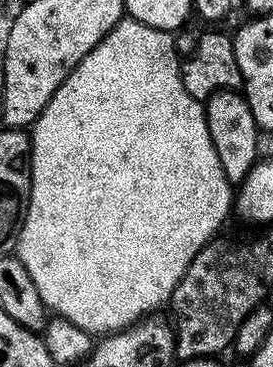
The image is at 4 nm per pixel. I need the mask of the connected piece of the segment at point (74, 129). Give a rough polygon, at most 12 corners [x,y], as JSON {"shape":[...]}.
{"shape":[[124,20],[29,130],[17,256],[92,336],[233,210],[174,33]]}

